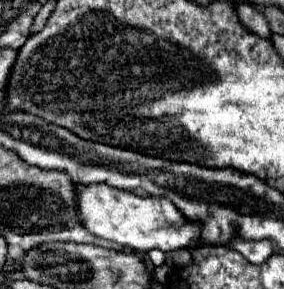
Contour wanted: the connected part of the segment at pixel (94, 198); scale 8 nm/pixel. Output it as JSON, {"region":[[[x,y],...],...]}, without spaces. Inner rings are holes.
{"region":[[[89,184],[77,186],[77,208],[81,222],[89,232],[99,238],[113,240],[121,246],[131,248],[133,252],[149,252],[153,248],[163,252],[173,252],[181,248],[189,248],[191,244],[203,244],[201,240],[201,224],[187,220],[175,204],[167,198],[159,196],[137,196],[129,190],[117,190],[107,184]]]}

